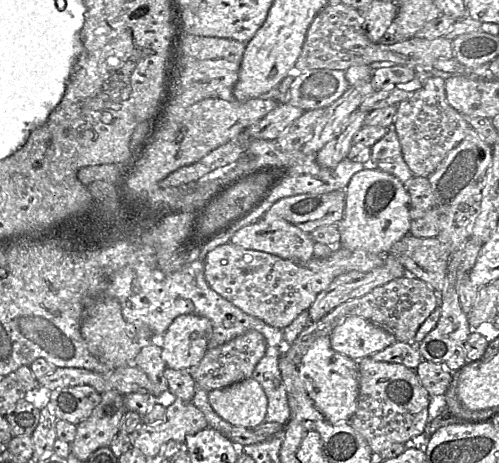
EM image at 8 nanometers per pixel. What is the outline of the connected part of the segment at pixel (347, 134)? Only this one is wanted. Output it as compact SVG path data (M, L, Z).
M359 111L352 117L345 129L331 139L318 153L317 162L324 167L335 167L348 157L356 133L365 125L368 112Z

